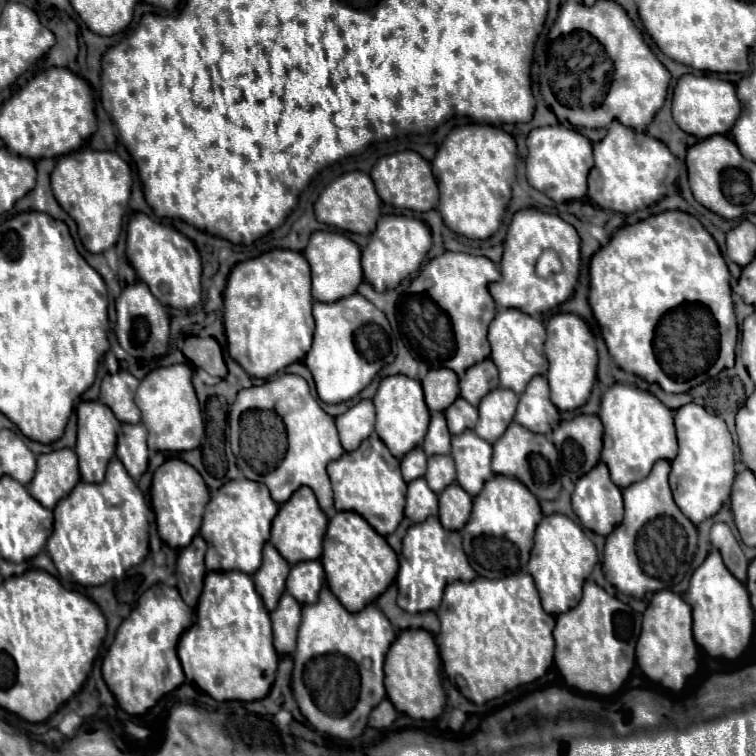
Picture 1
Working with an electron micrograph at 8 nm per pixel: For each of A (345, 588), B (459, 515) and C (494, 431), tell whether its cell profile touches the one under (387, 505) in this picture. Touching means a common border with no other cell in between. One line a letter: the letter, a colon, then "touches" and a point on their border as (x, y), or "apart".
A: touches (364, 519)
B: apart
C: apart

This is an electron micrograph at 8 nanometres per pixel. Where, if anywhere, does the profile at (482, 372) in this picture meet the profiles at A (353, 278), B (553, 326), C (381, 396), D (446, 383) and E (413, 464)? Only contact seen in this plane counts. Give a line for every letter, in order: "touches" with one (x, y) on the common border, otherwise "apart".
A: apart
B: apart
C: apart
D: touches (459, 387)
E: apart

